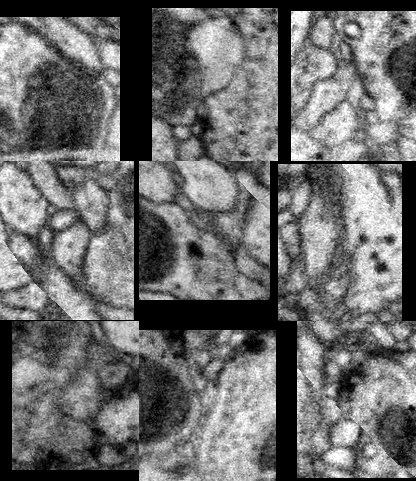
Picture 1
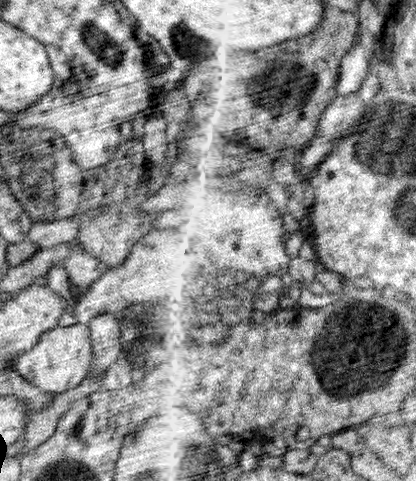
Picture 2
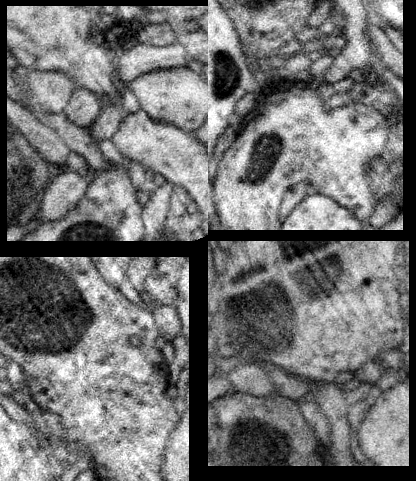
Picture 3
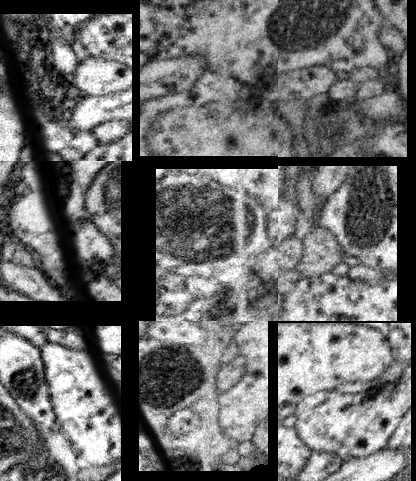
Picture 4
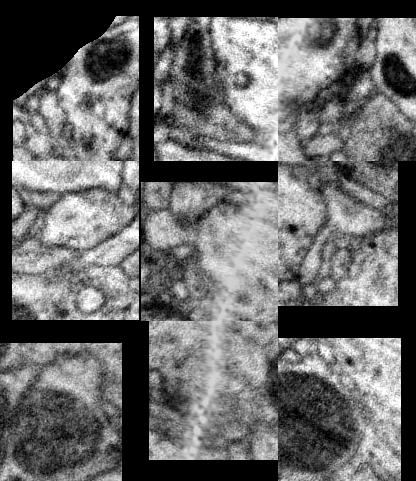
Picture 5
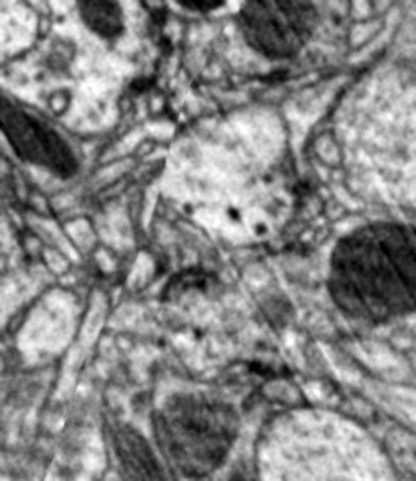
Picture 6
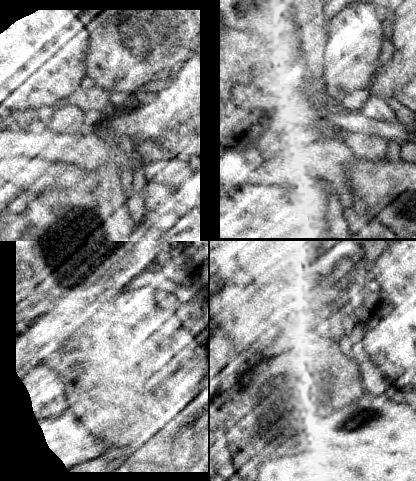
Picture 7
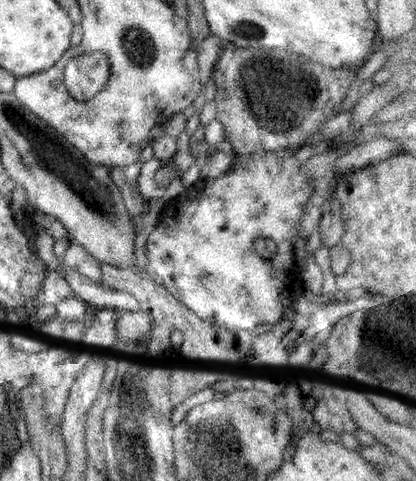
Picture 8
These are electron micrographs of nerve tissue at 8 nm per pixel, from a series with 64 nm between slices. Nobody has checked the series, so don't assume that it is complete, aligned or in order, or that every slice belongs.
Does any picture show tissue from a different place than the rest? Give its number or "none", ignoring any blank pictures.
4

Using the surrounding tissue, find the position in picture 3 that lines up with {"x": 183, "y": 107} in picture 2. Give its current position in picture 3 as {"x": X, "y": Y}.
{"x": 287, "y": 65}

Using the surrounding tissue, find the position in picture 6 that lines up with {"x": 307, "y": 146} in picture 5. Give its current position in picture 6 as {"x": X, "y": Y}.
{"x": 168, "y": 110}

